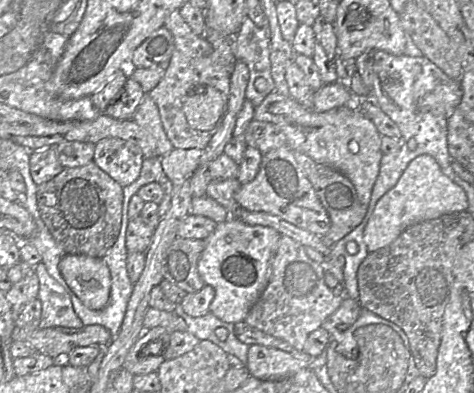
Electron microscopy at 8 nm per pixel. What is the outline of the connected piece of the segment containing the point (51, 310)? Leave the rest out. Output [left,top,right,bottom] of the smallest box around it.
[34,263,83,329]

